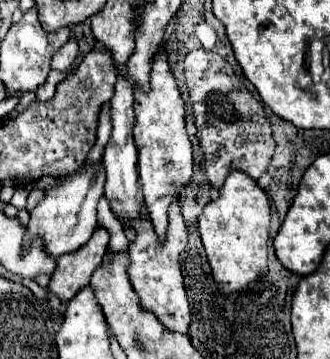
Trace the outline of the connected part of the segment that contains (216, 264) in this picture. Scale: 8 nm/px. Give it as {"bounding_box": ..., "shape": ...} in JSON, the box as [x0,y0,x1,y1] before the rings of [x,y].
{"bounding_box":[198,170,270,296],"shape":[[[232,170],[226,178],[220,196],[212,200],[204,212],[198,216],[198,230],[204,242],[204,250],[212,268],[214,282],[220,286],[222,296],[230,296],[244,288],[254,286],[262,276],[268,272],[268,238],[270,238],[270,200],[268,194],[248,176],[242,172]]]}

